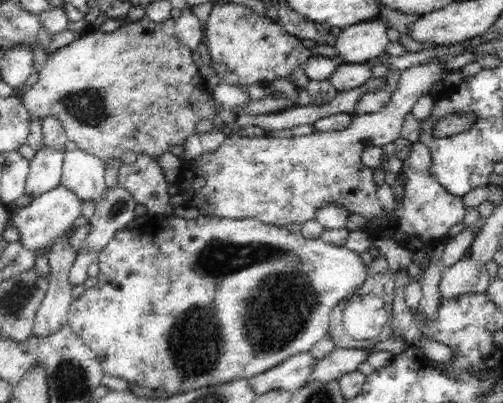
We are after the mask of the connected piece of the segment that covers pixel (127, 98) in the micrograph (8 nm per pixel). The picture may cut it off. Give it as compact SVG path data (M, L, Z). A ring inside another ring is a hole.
M145 16L140 20L130 21L111 33L103 33L97 26L89 28L79 38L52 53L39 71L38 81L34 85L26 85L24 90L18 95L22 102L24 102L26 109L30 112L32 119L41 119L49 115L56 116L62 122L65 129L65 138L74 141L77 149L95 155L105 165L108 165L108 159L112 158L122 162L124 151L131 151L137 156L140 153L147 153L147 155L157 158L161 153L167 151L169 147L172 147L172 145L182 145L186 141L186 137L189 137L192 133L197 133L196 125L198 125L200 119L207 119L212 122L214 117L221 112L212 102L213 94L209 93L203 85L199 68L194 64L194 59L192 58L192 50L179 44L179 39L175 34L175 20L172 18L168 18L162 23L156 23Z

